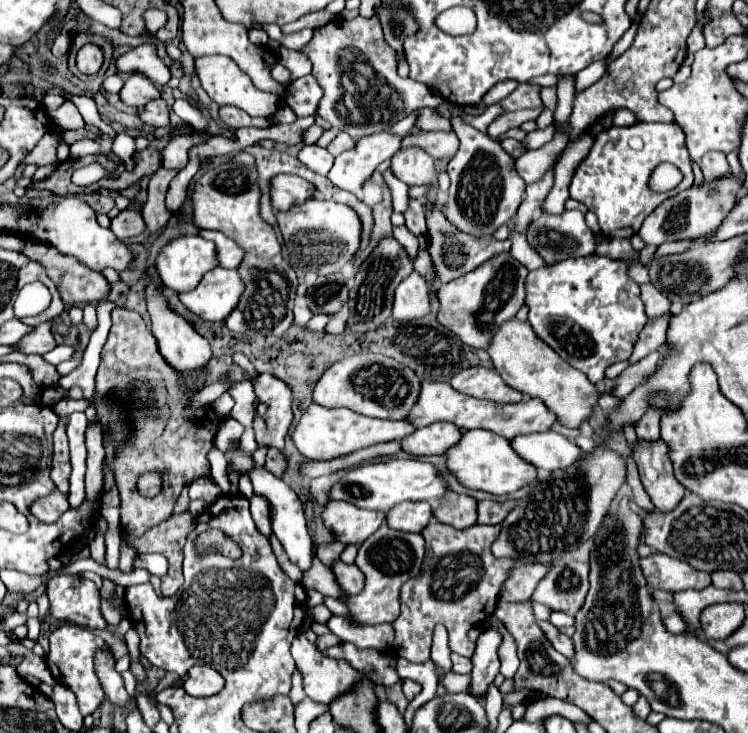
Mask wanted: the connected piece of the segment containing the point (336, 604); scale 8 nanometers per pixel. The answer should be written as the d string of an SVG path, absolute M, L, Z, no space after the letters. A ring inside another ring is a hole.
M326 597L324 599L324 605L332 611L332 615L340 615L340 617L346 617L347 620L353 625L358 625L356 621L351 617L348 607L342 603L342 601L338 601L338 599L332 599L332 597Z

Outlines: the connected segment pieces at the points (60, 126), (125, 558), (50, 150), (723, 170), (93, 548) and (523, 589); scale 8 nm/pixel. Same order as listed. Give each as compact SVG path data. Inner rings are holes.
M66 101L62 107L58 107L56 111L50 111L50 121L52 121L52 127L56 131L66 131L66 129L84 129L84 121L82 121L82 115L80 111L76 109L74 103Z
M122 543L122 547L120 547L120 571L130 573L134 557L136 557L136 551L132 547L128 547L128 545Z
M50 131L46 135L46 139L42 139L34 151L30 151L22 165L34 165L34 167L48 167L54 161L58 161L56 157L56 131Z
M708 151L708 153L700 159L700 169L702 169L702 173L704 173L706 179L716 179L716 177L720 177L720 175L730 173L726 155L720 153L720 151Z
M94 537L90 541L90 557L98 563L98 565L104 565L104 553L106 553L106 547L104 547L104 537Z
M520 565L516 573L504 583L504 589L500 589L502 601L528 601L534 593L536 585L548 571L548 565Z

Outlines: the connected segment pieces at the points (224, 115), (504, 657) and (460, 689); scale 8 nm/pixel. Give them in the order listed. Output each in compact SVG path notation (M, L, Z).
M224 105L218 111L218 117L224 125L238 129L238 127L268 127L270 121L268 119L250 119L248 113L244 113L242 109L236 109L232 105Z
M496 619L490 621L490 627L500 629L500 633L504 635L504 639L502 639L502 643L500 643L500 649L498 649L498 657L500 657L500 663L502 663L500 673L502 673L506 679L510 679L510 677L514 677L514 673L516 673L516 669L518 669L516 639L514 639L514 637L502 627L502 623L498 623Z
M446 673L440 683L448 693L466 693L468 691L468 675L458 675L458 673Z

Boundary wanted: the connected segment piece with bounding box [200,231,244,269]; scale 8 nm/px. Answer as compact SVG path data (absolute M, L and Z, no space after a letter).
M200 231L200 237L210 239L216 245L218 267L236 269L236 265L240 265L240 257L244 255L242 249L230 237L226 237L222 231Z

